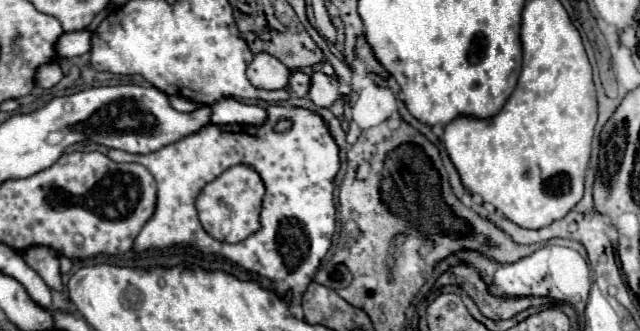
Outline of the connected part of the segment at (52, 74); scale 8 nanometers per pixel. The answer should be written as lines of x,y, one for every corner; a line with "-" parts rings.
58,62
42,64
42,68
38,68
38,72
36,72
36,84
42,88
52,88
62,78
64,78
64,74
62,74
62,68

